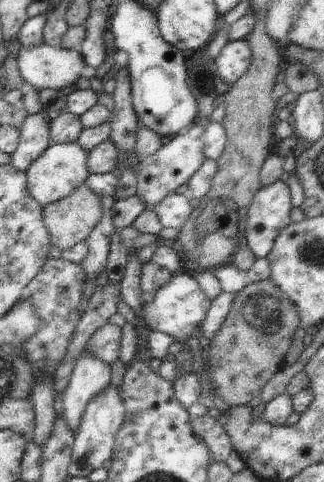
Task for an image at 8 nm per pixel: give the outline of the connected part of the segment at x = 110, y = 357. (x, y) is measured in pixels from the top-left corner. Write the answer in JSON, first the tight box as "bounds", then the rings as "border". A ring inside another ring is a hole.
{"bounds":[82,322,121,366],"border":[[[108,322],[91,335],[87,345],[83,347],[82,353],[87,351],[87,353],[95,355],[97,359],[101,359],[103,363],[111,366],[119,358],[121,340],[121,327]]]}

